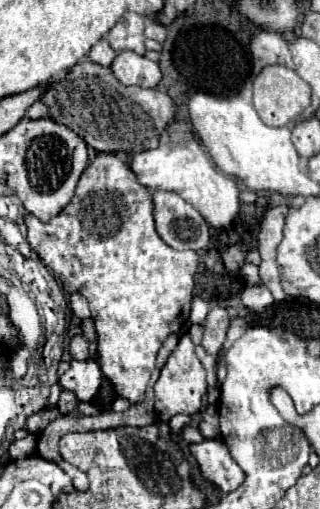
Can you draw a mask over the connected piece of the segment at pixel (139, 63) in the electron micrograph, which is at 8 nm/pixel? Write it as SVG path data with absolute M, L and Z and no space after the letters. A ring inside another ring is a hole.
M118 52L110 68L124 86L136 84L142 88L156 88L162 78L162 72L156 62L134 52Z

